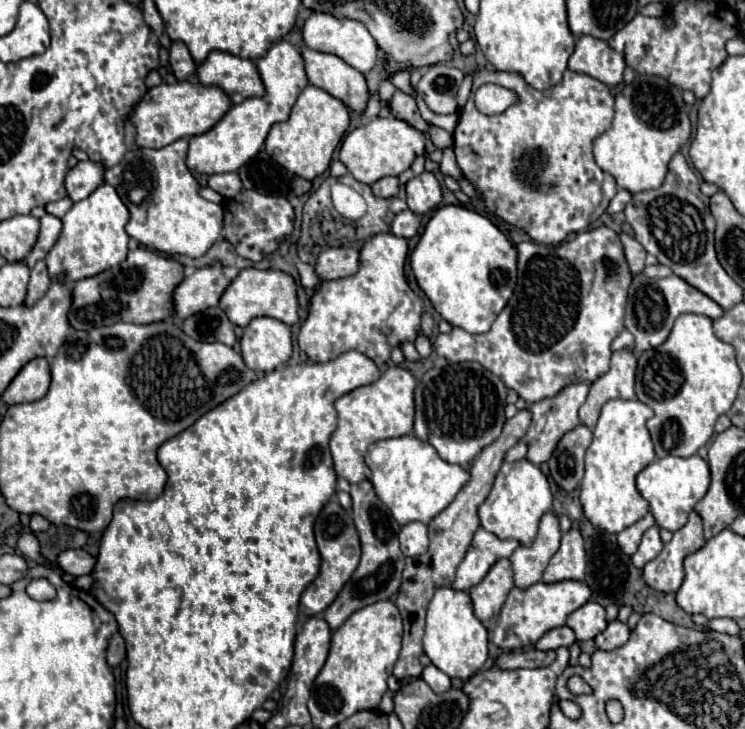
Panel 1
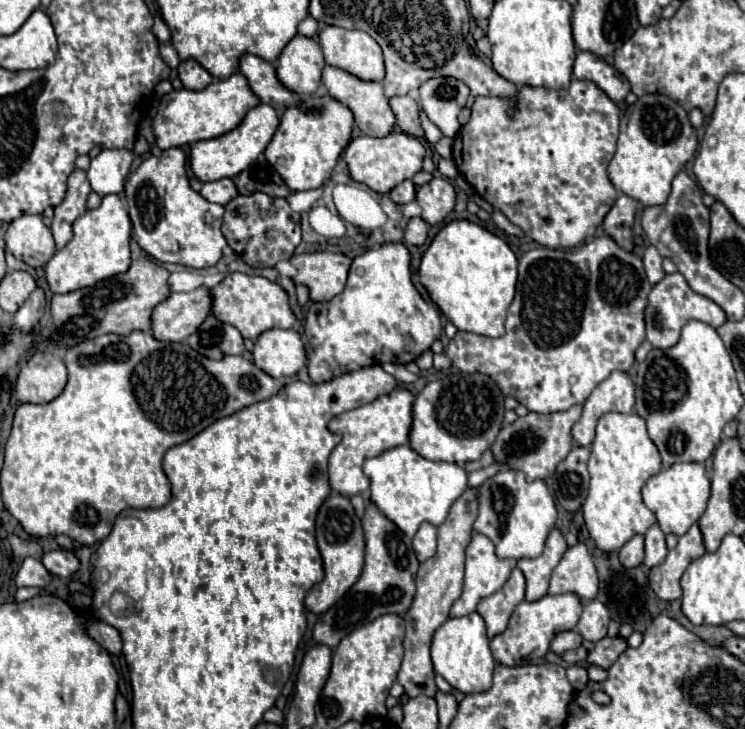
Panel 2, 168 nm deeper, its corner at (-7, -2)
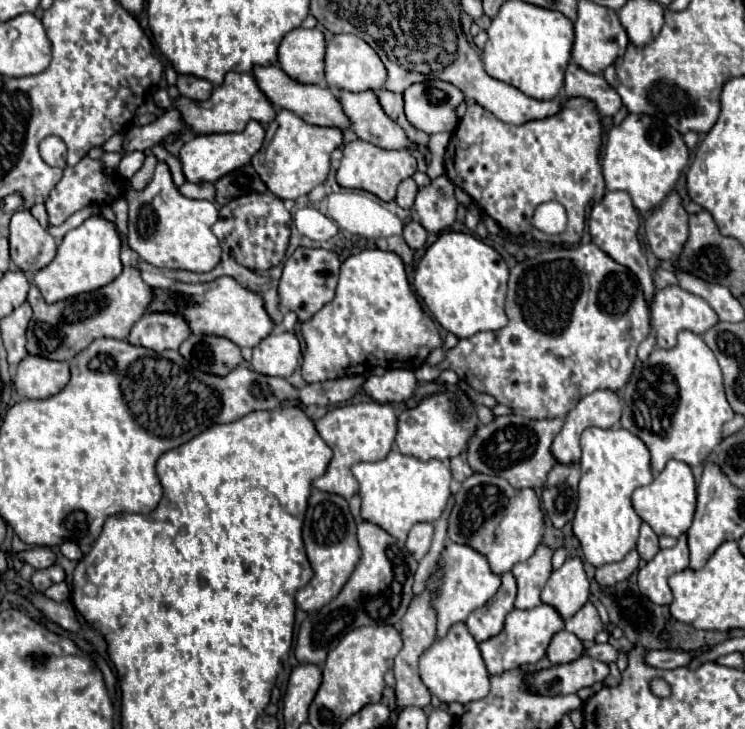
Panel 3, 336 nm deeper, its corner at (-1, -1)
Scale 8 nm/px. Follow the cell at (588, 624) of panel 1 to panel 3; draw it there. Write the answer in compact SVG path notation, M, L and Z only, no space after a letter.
M587 602L569 622L565 622L565 628L573 632L577 638L581 638L583 642L591 642L595 634L603 630L603 624L597 614L597 608L591 602Z

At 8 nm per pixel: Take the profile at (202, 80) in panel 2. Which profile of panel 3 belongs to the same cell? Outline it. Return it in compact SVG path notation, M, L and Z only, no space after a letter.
M179 76L177 78L177 88L179 88L179 92L185 98L195 100L195 102L201 102L201 100L207 100L211 96L213 84L207 82L207 80L195 78L195 76Z

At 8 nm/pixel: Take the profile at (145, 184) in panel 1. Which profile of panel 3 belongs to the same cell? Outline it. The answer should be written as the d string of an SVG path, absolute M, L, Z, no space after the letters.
M157 162L153 180L145 190L127 190L125 200L129 202L129 248L145 262L167 270L189 270L197 274L209 272L219 264L221 246L211 232L211 226L219 218L217 206L209 200L189 200L179 194L165 162Z

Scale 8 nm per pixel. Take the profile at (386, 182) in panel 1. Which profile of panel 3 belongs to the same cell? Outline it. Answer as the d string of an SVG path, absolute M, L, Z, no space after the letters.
M413 178L403 180L403 182L399 184L399 188L397 188L397 198L395 198L395 202L397 202L401 208L411 208L413 202L415 202L417 190L419 190L419 188L417 188L417 184L415 184Z

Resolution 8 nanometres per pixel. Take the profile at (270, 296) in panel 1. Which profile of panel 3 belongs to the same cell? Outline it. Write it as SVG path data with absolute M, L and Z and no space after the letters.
M221 276L213 282L205 284L185 284L175 282L171 288L153 288L153 300L147 306L147 312L167 312L183 316L193 334L209 334L223 336L235 342L239 348L255 348L273 328L269 314L263 308L263 300L259 294L251 294L251 290L243 290L233 278Z

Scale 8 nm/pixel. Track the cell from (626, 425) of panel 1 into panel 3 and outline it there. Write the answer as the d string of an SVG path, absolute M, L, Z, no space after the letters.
M587 428L581 436L581 480L579 504L573 518L573 534L581 542L583 556L595 568L611 562L621 562L637 544L641 518L631 506L635 488L653 480L649 466L649 450L623 428Z

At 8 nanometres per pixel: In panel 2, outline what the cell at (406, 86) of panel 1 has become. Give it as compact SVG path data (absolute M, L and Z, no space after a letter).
M421 113L421 123L423 123L423 129L425 129L425 139L429 143L437 143L441 139L441 131L427 119L425 113Z

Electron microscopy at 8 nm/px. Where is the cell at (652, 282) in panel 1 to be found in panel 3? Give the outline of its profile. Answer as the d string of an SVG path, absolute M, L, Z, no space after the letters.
M667 286L665 290L657 290L649 308L651 308L651 328L655 330L659 348L673 348L675 340L677 340L677 334L681 330L689 330L689 332L701 336L711 326L715 326L719 322L717 314L713 312L713 308L703 298L699 298L691 292L685 292L679 286Z

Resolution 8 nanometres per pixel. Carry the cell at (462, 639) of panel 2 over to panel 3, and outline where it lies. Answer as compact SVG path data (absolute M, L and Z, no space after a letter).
M465 624L451 626L445 638L437 640L429 650L425 650L425 654L419 660L419 674L423 684L429 688L433 696L441 700L441 704L451 704L451 702L469 704L489 694L489 672L485 668L477 642L475 638L471 638Z

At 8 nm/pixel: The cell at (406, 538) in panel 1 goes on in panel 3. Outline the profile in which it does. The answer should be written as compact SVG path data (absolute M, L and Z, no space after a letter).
M415 524L409 532L409 538L407 538L407 550L411 552L411 556L415 560L421 560L427 552L429 552L429 546L431 546L431 538L433 538L433 524Z

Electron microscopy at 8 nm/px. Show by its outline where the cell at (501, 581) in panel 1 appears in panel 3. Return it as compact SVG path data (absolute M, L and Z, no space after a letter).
M511 572L503 574L503 584L495 594L495 598L467 618L465 624L477 642L485 642L503 630L505 616L513 610L515 592L517 592L517 584L513 574Z

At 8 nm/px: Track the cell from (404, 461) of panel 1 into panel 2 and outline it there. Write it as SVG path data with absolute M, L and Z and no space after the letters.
M399 445L365 459L363 471L371 479L371 501L409 537L415 535L423 521L441 525L453 501L467 489L467 473L461 465L425 459L409 445Z

